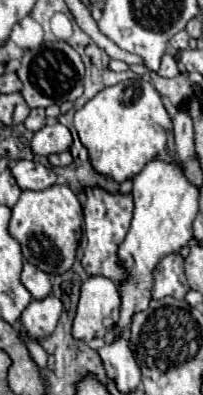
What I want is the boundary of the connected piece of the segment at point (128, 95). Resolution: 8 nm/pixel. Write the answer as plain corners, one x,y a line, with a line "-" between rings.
141,78
119,82
93,96
75,112
75,128
95,172
119,184
133,180
151,160
175,160
171,116
163,106
161,94

